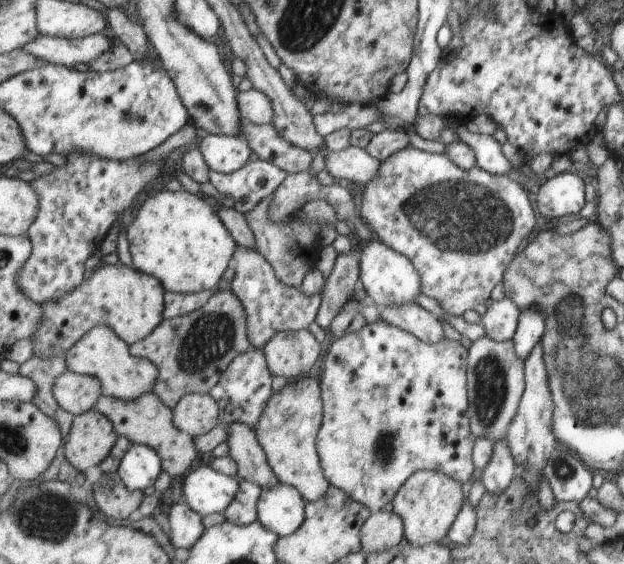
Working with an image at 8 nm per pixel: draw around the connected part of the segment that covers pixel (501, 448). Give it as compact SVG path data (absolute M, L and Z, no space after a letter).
M506 438L493 441L492 459L479 474L485 491L489 494L501 494L516 472Z

